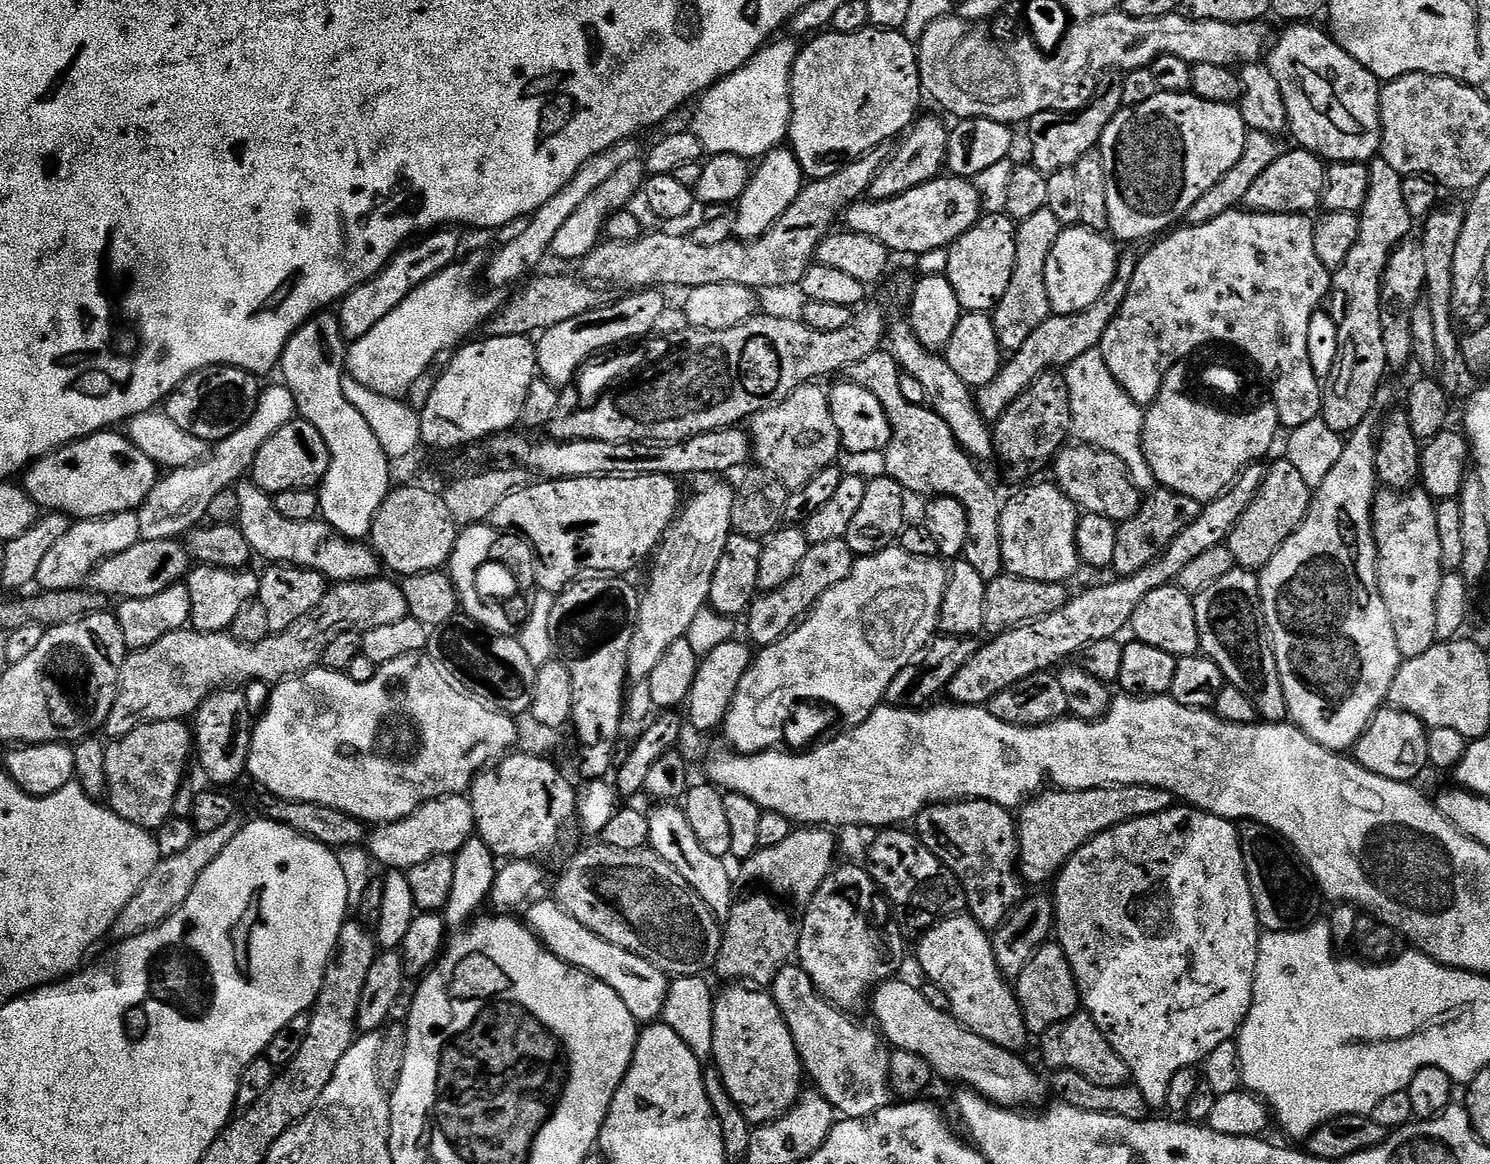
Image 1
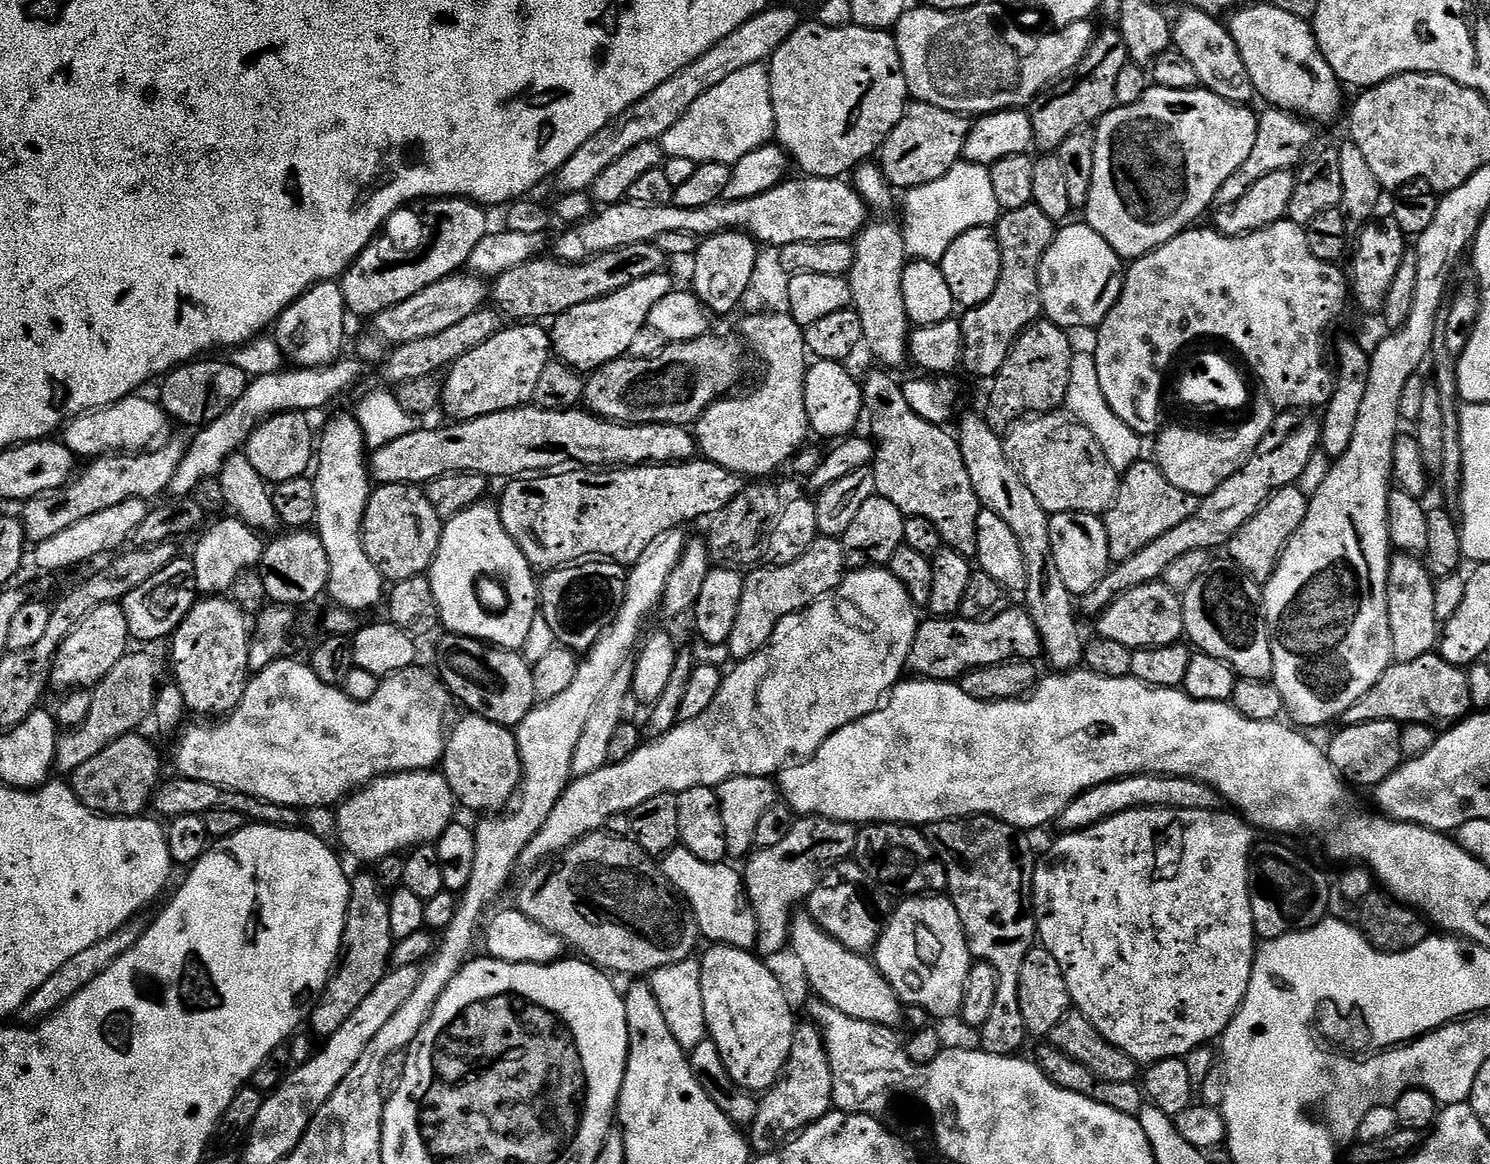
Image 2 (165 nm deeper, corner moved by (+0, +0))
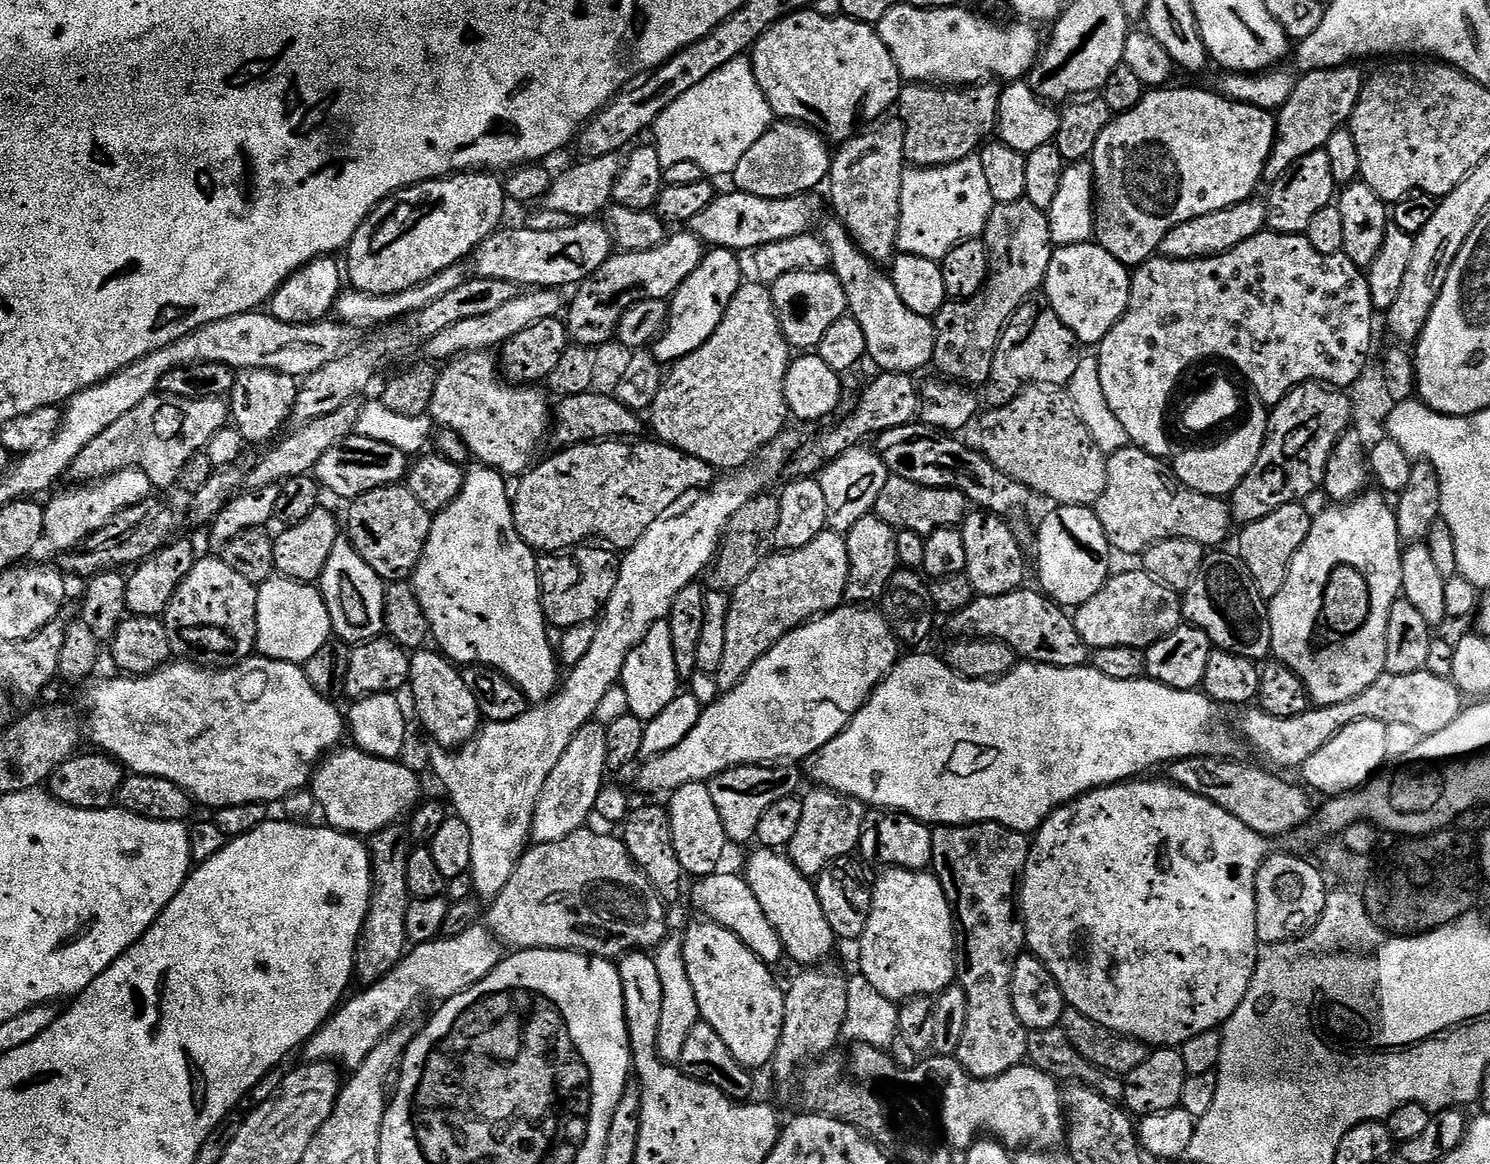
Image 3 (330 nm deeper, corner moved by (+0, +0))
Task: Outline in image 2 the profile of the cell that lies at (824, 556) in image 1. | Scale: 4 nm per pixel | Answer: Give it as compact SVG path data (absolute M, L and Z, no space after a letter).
M821 535L790 566L756 566L744 577L742 603L738 605L738 619L730 633L727 646L733 661L739 662L758 654L770 642L778 622L795 612L801 613L816 600L829 596L843 582L846 575L843 543L835 536Z

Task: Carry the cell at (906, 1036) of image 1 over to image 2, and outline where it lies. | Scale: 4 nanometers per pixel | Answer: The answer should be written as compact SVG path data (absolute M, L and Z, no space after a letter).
M797 914L792 918L792 934L790 952L796 955L804 976L815 995L825 1004L834 1006L834 1010L842 1010L850 1018L858 1018L862 1022L896 1026L900 1020L902 1005L894 994L890 982L877 970L875 963L867 955L852 952L842 942L830 938L816 925L813 916Z

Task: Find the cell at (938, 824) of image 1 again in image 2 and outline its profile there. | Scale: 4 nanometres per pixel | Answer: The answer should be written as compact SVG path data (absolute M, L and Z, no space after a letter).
M969 816L958 820L943 820L927 825L924 836L936 852L936 857L944 864L948 875L947 891L952 904L958 910L958 918L964 927L968 939L968 949L977 961L994 966L998 974L998 994L994 997L994 1010L990 1018L978 1030L979 1047L995 1056L1015 1056L1021 1050L1030 1033L1022 1018L1022 1006L1018 1002L1018 978L1026 954L1038 940L1036 918L1032 907L1032 887L1038 863L1038 855L1032 849L1025 833L1006 822L996 820L993 816Z

